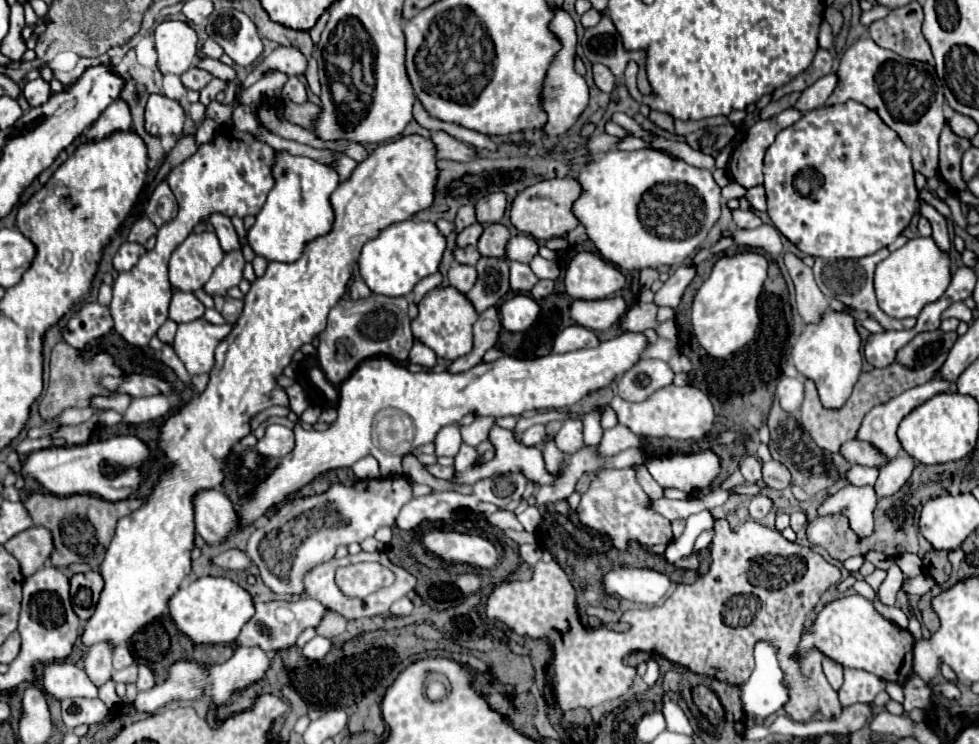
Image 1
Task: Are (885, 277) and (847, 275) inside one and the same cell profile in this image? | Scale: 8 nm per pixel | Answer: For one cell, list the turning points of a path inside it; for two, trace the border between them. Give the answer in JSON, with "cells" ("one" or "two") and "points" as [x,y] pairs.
{"cells":"two","points":[[891,252],[885,260],[882,260],[876,266],[873,277],[878,306],[892,318],[917,317]]}

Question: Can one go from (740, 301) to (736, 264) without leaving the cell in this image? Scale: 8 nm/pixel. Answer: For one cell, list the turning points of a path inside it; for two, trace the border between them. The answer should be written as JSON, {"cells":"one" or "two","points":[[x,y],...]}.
{"cells":"one","points":[[737,285]]}

